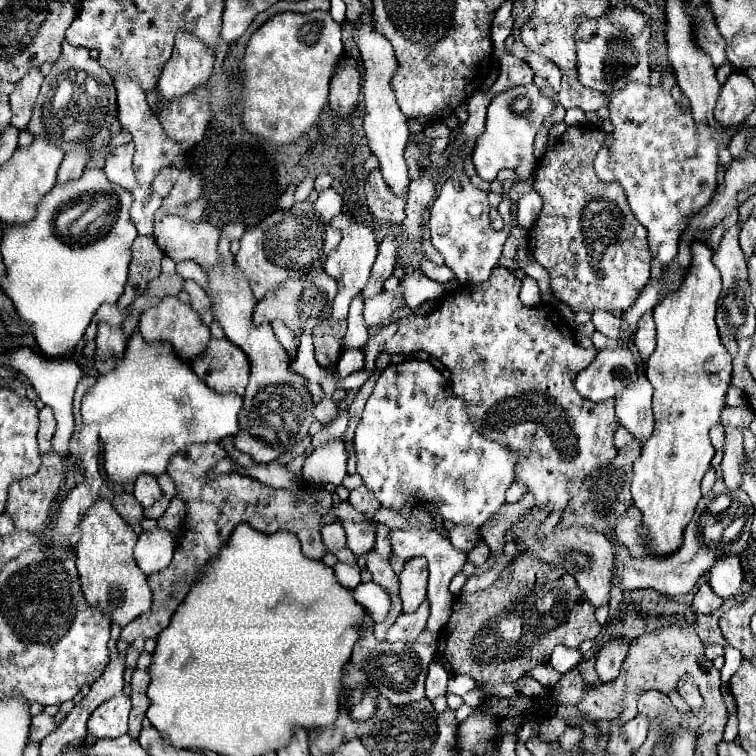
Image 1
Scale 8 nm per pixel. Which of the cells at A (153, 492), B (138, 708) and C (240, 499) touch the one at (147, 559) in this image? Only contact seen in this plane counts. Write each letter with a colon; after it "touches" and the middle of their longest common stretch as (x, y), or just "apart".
A: apart
B: apart
C: touches (169, 563)

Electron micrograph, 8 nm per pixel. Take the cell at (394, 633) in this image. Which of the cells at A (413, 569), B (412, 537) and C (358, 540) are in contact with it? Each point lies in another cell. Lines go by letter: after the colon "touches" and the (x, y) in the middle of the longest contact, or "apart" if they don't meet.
A: touches (415, 609)
B: touches (429, 604)
C: apart

